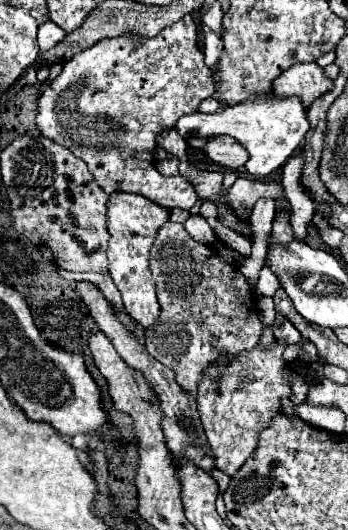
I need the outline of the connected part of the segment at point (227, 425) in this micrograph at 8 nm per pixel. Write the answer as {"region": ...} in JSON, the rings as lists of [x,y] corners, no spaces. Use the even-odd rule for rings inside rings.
{"region":[[[278,342],[268,350],[256,346],[252,352],[242,352],[232,362],[210,366],[206,376],[198,384],[196,402],[206,440],[210,444],[212,456],[216,458],[214,466],[228,476],[234,476],[244,460],[254,452],[260,430],[266,428],[268,420],[278,414],[278,406],[282,404],[282,400],[290,398],[288,376],[284,374],[284,368],[288,368],[288,364],[282,360],[284,350],[286,344]],[[248,354],[260,354],[258,362],[250,360]],[[218,372],[222,374],[222,378],[216,382]]]}

